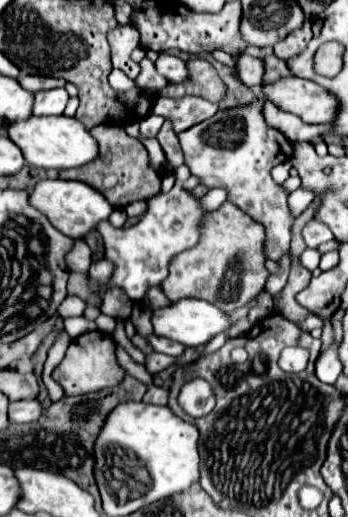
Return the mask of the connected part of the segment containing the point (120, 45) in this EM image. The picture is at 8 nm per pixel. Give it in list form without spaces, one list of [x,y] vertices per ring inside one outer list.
[[[118,25],[108,35],[110,51],[112,51],[112,65],[122,69],[130,79],[136,79],[140,73],[140,65],[130,59],[130,53],[140,45],[140,33],[134,25]]]

